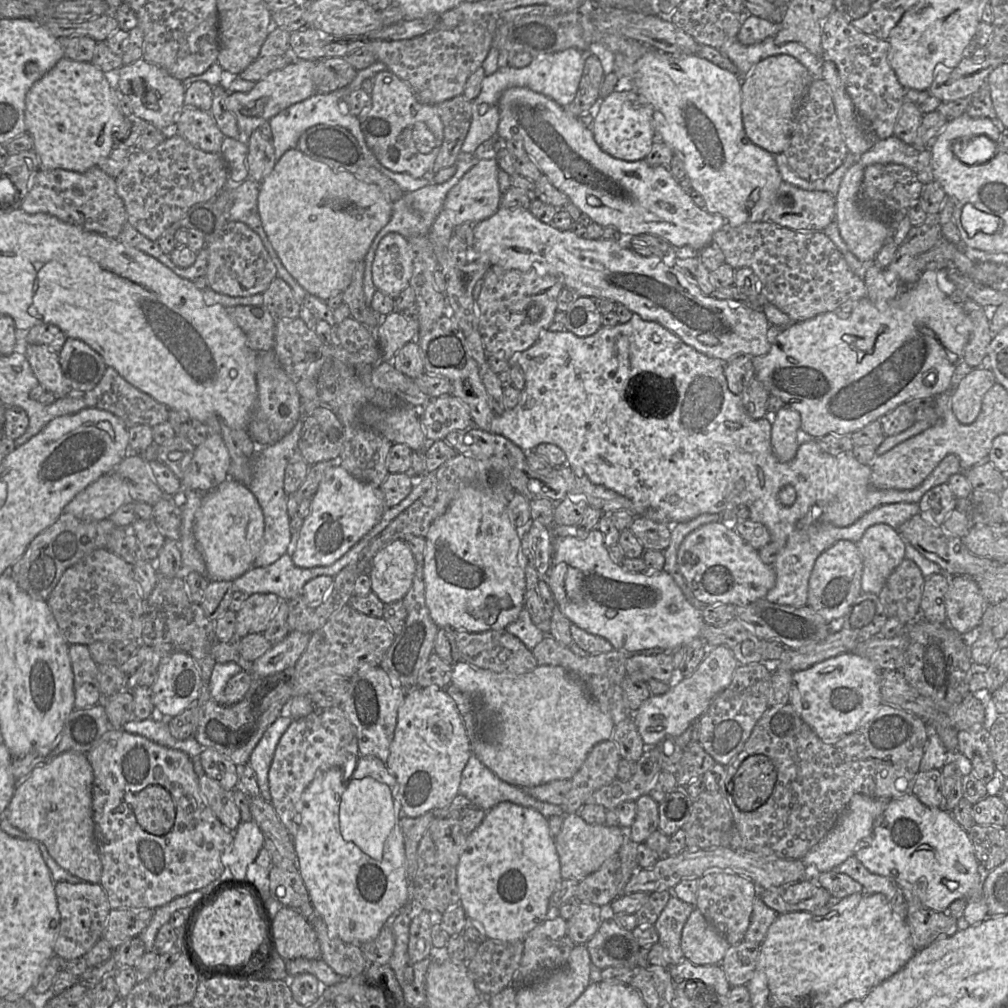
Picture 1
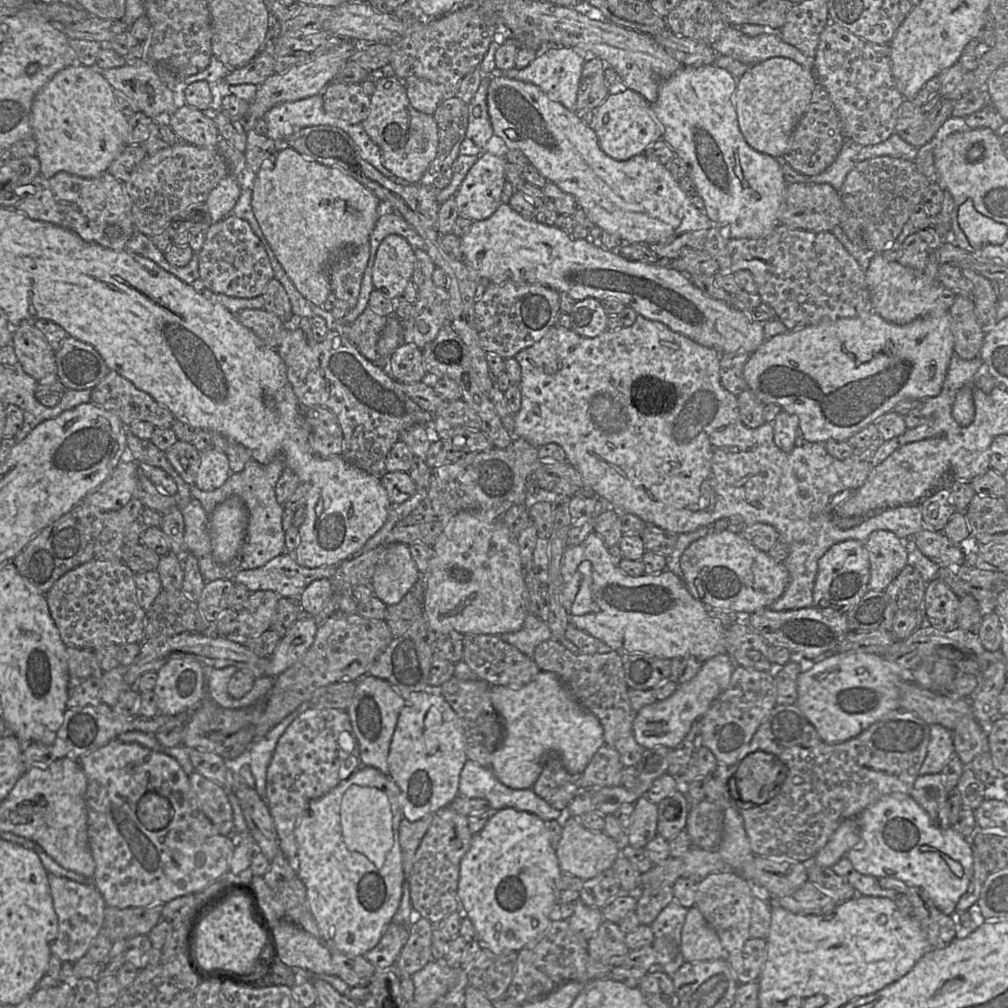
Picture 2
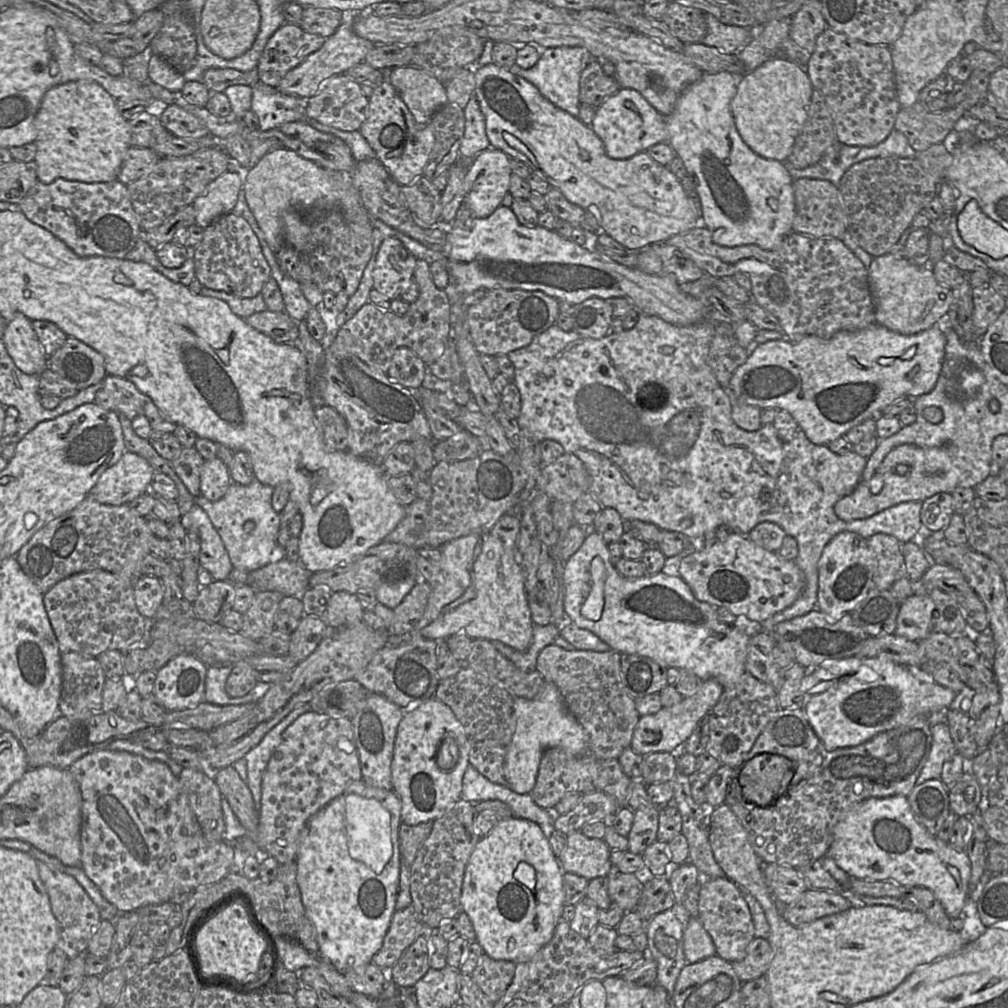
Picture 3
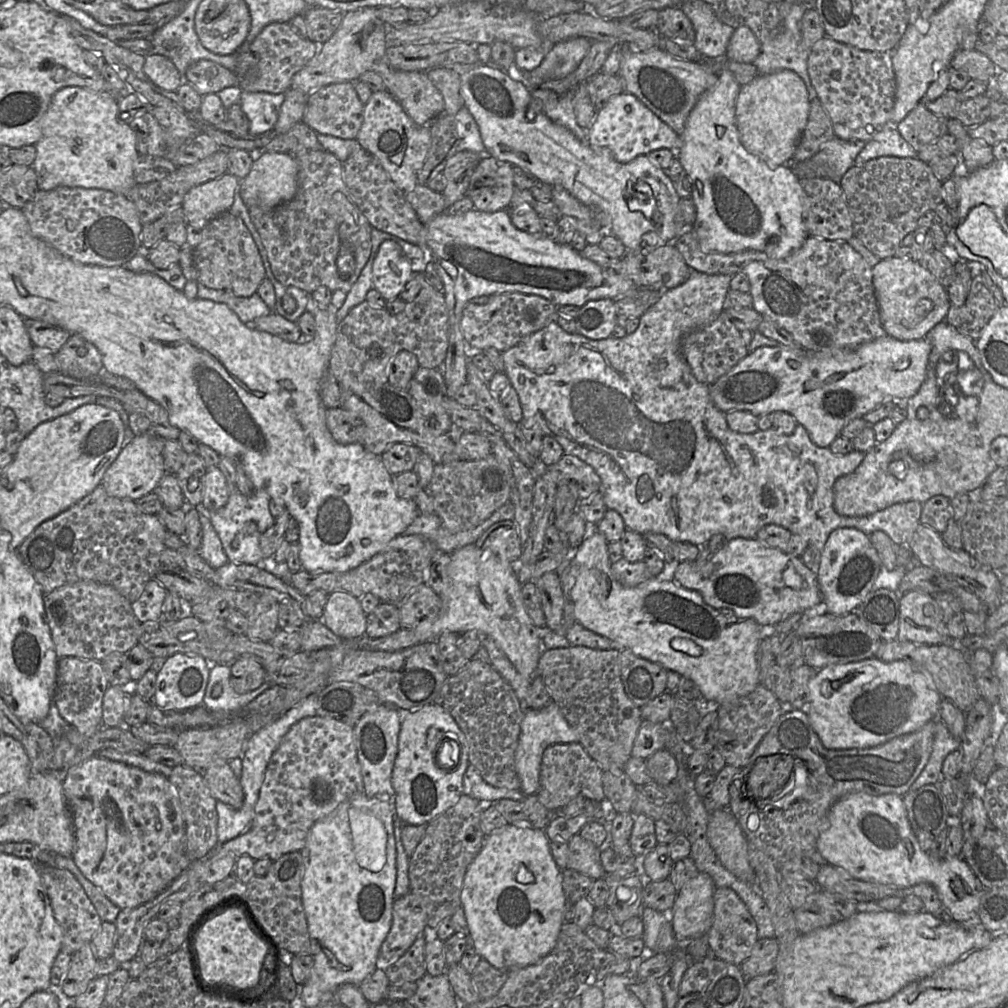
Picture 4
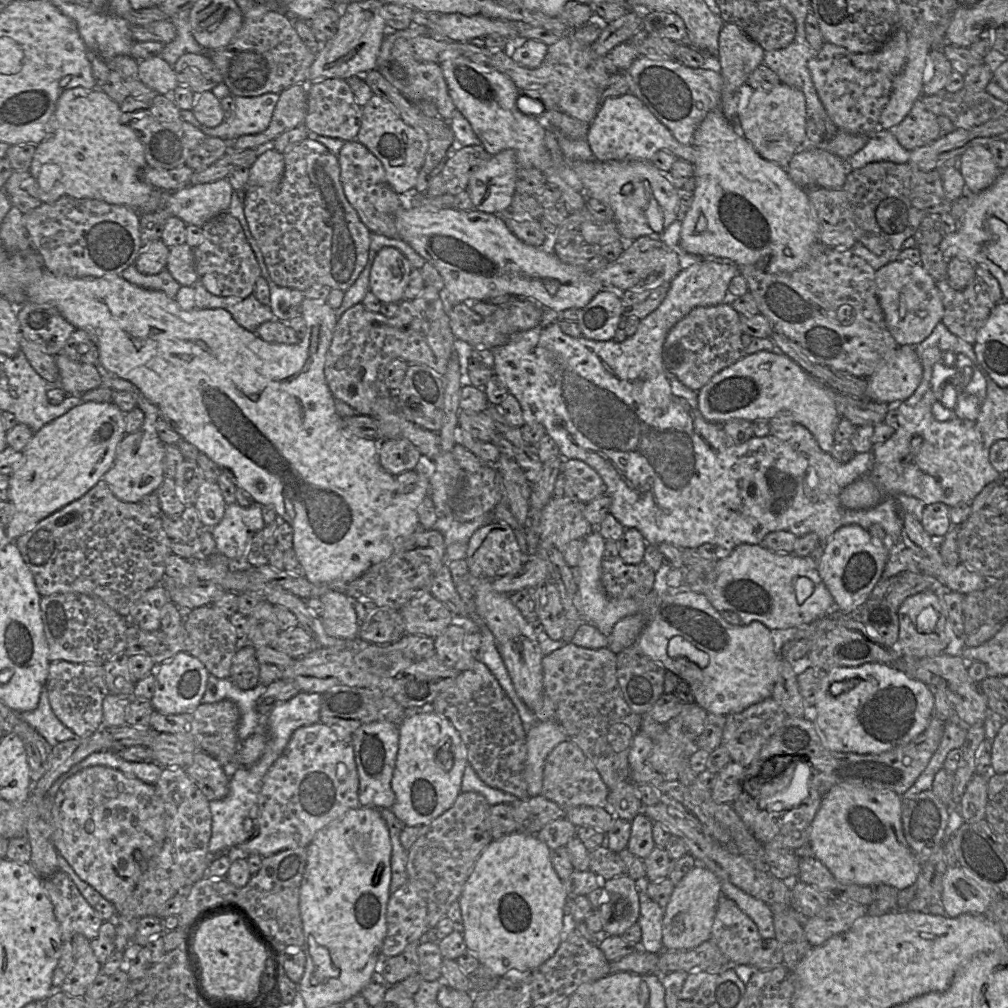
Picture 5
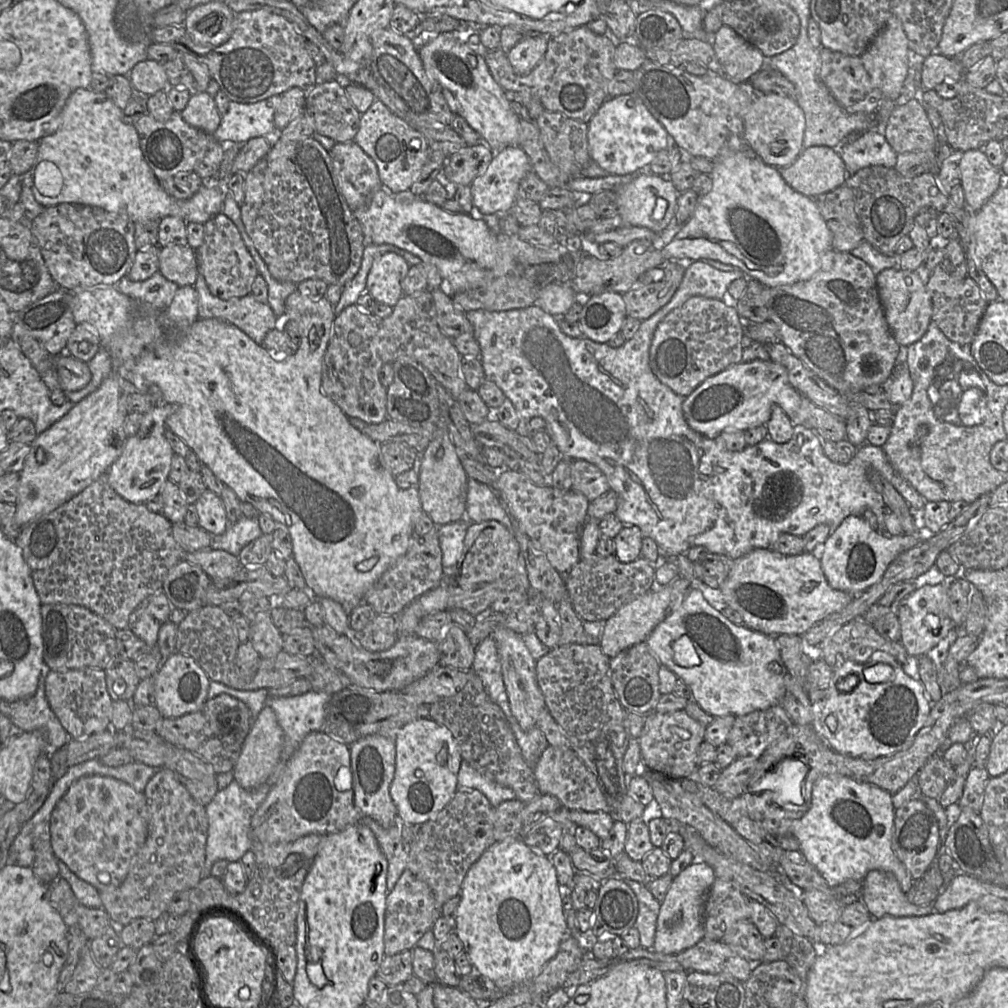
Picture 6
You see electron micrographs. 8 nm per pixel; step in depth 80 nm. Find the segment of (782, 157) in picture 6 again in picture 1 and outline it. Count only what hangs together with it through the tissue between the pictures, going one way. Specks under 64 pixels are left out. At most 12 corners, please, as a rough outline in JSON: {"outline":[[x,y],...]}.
{"outline":[[770,56],[741,78],[745,133],[785,151],[813,80]]}

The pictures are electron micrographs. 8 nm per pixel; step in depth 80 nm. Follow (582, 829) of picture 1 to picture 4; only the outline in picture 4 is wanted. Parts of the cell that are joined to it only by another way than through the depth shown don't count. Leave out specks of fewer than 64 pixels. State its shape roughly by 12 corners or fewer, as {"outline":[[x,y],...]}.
{"outline":[[575,834],[567,868],[593,880],[604,878],[601,848]]}

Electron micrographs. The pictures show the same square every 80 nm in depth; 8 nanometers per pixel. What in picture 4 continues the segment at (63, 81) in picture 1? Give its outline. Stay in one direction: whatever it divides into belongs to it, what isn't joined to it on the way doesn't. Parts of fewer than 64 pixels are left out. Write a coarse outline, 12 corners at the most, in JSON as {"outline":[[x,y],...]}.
{"outline":[[58,90],[38,189],[129,196],[136,135],[107,91]]}

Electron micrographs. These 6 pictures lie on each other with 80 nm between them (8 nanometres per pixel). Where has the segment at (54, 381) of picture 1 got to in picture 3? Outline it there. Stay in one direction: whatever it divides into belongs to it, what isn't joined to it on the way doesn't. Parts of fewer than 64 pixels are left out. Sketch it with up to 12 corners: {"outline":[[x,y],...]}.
{"outline":[[21,312],[2,335],[8,354],[23,373],[48,369],[32,321]]}

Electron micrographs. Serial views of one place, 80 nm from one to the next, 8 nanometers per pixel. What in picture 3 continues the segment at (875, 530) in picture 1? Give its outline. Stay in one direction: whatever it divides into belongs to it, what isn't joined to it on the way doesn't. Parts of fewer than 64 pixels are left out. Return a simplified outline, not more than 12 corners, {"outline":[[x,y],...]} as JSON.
{"outline":[[885,533],[868,543],[877,560],[873,588],[890,589],[905,568],[903,544]]}

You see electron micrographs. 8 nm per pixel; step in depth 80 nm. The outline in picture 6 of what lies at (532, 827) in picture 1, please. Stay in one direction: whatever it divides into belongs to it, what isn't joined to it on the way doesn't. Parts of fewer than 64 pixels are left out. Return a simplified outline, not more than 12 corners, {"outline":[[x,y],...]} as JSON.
{"outline":[[487,848],[456,909],[474,970],[533,980],[568,930],[550,856]]}

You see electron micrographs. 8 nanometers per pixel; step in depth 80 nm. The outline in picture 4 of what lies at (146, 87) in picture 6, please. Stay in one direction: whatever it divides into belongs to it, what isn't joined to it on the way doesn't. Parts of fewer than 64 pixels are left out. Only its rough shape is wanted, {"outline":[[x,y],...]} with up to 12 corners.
{"outline":[[147,55],[143,71],[152,83],[176,91],[184,82],[162,55]]}

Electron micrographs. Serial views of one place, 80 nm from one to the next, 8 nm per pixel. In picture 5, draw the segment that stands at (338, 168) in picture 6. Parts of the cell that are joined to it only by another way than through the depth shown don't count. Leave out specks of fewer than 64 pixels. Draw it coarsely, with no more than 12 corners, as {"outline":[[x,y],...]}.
{"outline":[[356,139],[337,159],[344,194],[372,233],[398,238],[403,203]]}

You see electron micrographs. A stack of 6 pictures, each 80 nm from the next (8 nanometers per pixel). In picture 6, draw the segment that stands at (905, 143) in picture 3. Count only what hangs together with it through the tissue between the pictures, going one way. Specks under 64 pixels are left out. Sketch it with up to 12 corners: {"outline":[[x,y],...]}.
{"outline":[[877,131],[853,133],[834,149],[847,177],[893,168],[898,154]]}

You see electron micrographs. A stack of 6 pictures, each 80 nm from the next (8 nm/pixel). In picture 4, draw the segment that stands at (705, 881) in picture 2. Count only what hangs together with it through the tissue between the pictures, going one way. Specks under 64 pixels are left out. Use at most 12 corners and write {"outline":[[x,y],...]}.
{"outline":[[716,887],[711,955],[740,966],[759,939],[733,889]]}

